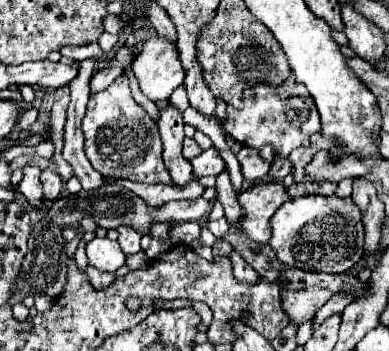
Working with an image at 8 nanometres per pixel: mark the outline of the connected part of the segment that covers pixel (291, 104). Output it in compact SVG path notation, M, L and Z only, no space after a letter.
M291 74L292 77L278 89L269 85L256 85L254 88L263 91L263 95L261 92L244 95L242 109L228 105L228 119L224 121L224 129L246 147L272 145L276 157L282 159L288 159L292 149L306 147L306 143L310 143L310 135L320 131L320 117L306 87L298 85L294 74Z

